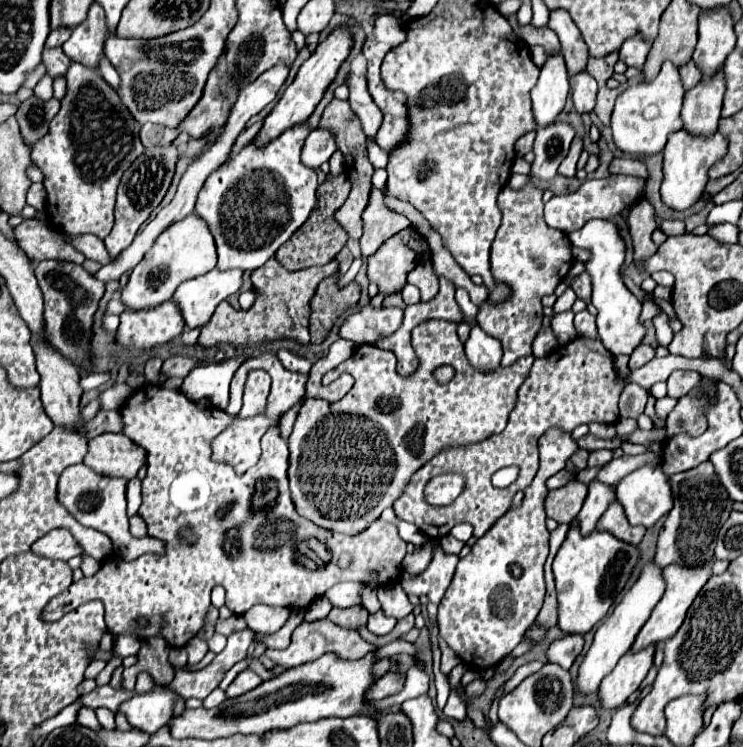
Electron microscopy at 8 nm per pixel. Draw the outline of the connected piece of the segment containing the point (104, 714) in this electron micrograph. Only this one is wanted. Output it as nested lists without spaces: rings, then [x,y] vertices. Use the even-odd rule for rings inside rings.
[[[96,709],[95,713],[97,713],[97,719],[99,719],[99,723],[103,725],[103,729],[116,728],[115,721],[113,721],[113,719],[115,719],[115,713],[109,709]]]

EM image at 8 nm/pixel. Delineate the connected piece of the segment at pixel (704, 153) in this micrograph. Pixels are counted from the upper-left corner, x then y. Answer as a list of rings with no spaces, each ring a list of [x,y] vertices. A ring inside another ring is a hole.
[[[683,129],[671,133],[665,149],[663,159],[663,183],[661,183],[661,199],[667,207],[683,211],[689,209],[695,201],[699,201],[701,193],[707,185],[707,169],[719,161],[727,153],[727,137],[719,131],[711,137],[691,137],[691,133],[683,133]]]

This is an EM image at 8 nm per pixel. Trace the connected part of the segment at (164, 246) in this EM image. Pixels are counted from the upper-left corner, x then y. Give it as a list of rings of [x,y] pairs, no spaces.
[[[197,213],[187,215],[185,219],[177,221],[175,225],[167,227],[157,239],[155,245],[145,253],[143,261],[131,271],[129,283],[123,289],[123,301],[129,309],[149,309],[169,301],[175,289],[193,277],[199,277],[211,271],[217,265],[217,249],[213,235],[203,219]]]

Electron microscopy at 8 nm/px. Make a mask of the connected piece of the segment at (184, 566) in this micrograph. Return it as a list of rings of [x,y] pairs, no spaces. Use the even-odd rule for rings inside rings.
[[[143,385],[133,391],[133,395],[125,401],[119,409],[123,417],[123,435],[127,435],[133,443],[147,449],[147,477],[143,479],[143,503],[139,507],[139,515],[147,523],[149,535],[161,539],[167,545],[165,555],[145,553],[139,559],[127,563],[117,555],[103,561],[101,569],[93,577],[83,577],[75,581],[67,591],[59,597],[53,597],[43,613],[41,619],[51,623],[59,621],[65,613],[73,611],[75,607],[101,599],[105,605],[105,621],[107,629],[115,635],[127,633],[133,629],[137,621],[147,621],[145,629],[139,631],[141,639],[149,637],[163,637],[171,647],[185,647],[203,627],[205,616],[210,605],[210,594],[215,585],[223,585],[227,589],[225,605],[231,613],[243,615],[257,603],[263,605],[281,605],[287,609],[307,609],[315,599],[325,595],[335,583],[341,581],[367,581],[371,573],[385,573],[379,575],[383,583],[397,583],[401,561],[405,557],[405,543],[397,535],[397,527],[393,523],[383,521],[381,517],[375,519],[363,533],[345,535],[327,529],[319,529],[305,517],[295,511],[289,493],[287,481],[287,467],[289,467],[289,449],[287,441],[279,437],[279,427],[271,427],[263,437],[263,455],[255,467],[237,475],[233,467],[215,463],[211,459],[211,441],[219,435],[229,423],[231,417],[221,409],[209,405],[199,407],[189,401],[181,391],[163,389],[159,385]],[[233,531],[237,531],[239,549],[231,547]],[[343,551],[353,555],[353,563],[349,569],[339,569],[337,559]]]

